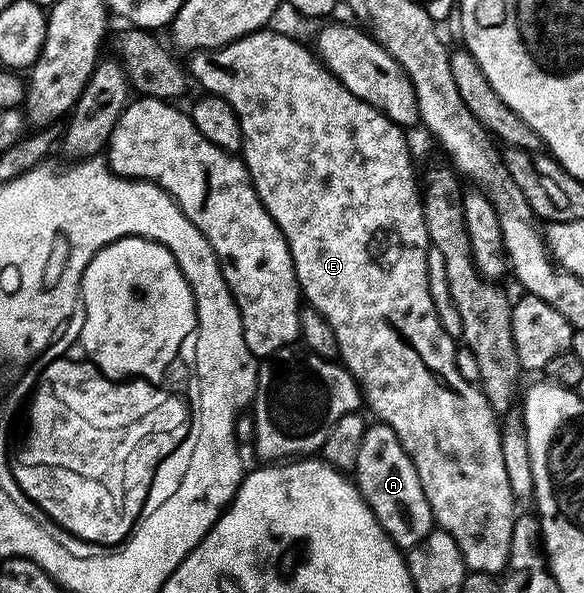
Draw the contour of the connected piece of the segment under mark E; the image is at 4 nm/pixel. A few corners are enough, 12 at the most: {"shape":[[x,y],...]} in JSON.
{"shape":[[261,30],[187,57],[468,572],[501,421],[428,289],[405,129]]}

